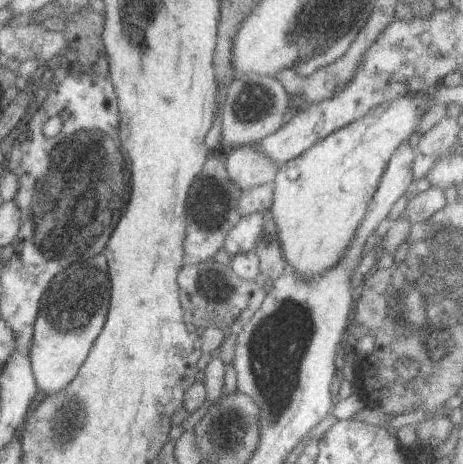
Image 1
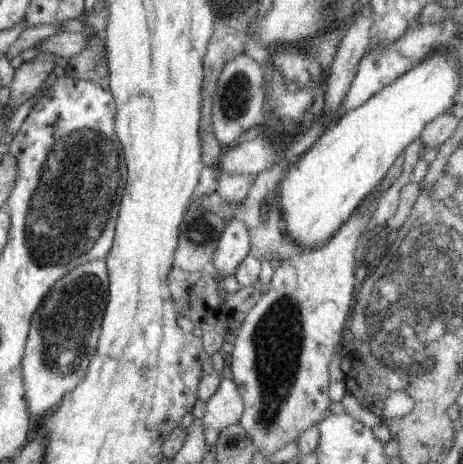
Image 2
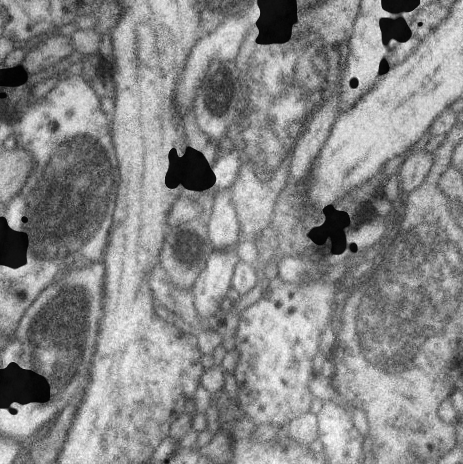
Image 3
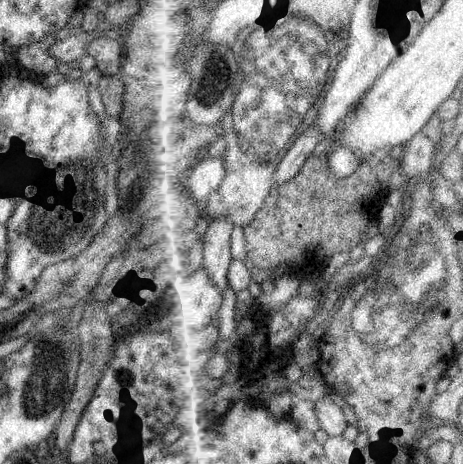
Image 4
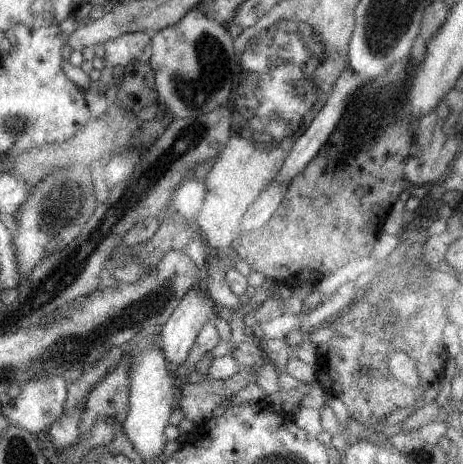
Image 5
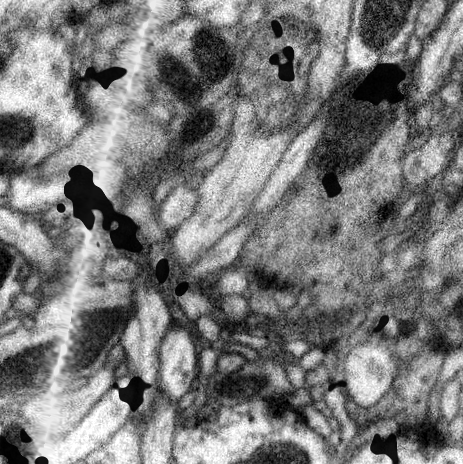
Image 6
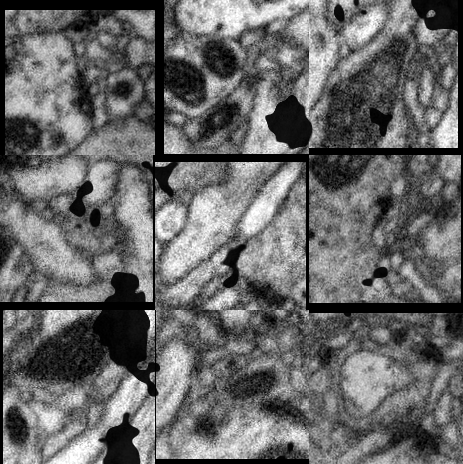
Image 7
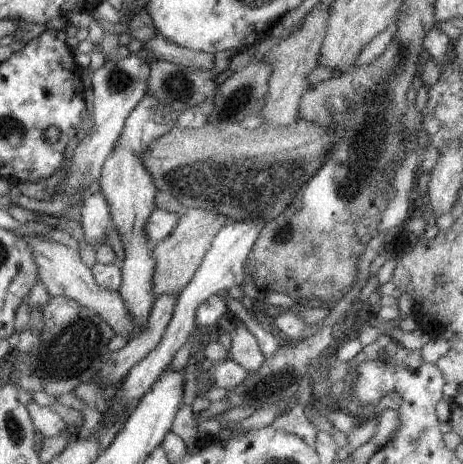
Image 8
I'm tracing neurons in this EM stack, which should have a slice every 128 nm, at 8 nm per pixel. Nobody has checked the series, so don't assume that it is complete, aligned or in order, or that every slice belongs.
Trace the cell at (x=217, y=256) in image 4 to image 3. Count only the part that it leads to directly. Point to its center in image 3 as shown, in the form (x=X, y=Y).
(x=223, y=229)

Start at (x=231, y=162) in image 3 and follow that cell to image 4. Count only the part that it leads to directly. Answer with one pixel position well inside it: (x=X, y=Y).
(x=208, y=173)

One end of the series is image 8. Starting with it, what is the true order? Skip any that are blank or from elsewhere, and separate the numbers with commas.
8, 7, 6, 5, 4, 3, 2, 1

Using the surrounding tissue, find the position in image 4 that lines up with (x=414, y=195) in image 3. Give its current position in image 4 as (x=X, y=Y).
(x=414, y=189)

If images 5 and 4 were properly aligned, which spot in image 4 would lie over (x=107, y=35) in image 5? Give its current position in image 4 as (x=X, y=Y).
(x=107, y=41)

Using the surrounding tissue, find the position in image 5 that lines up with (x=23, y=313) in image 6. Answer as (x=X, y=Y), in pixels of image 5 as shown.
(x=24, y=308)

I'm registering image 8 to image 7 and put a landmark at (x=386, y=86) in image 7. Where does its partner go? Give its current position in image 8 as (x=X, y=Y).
(x=392, y=93)

